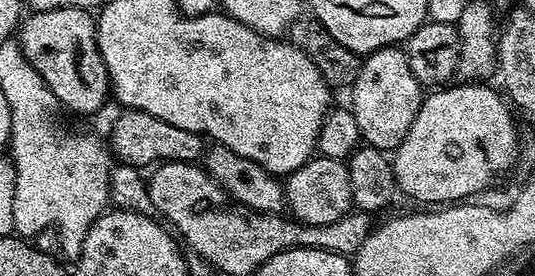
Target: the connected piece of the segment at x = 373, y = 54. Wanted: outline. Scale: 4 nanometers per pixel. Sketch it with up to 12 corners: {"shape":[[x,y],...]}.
{"shape":[[405,50],[371,51],[348,95],[367,147],[393,153],[424,98]]}

